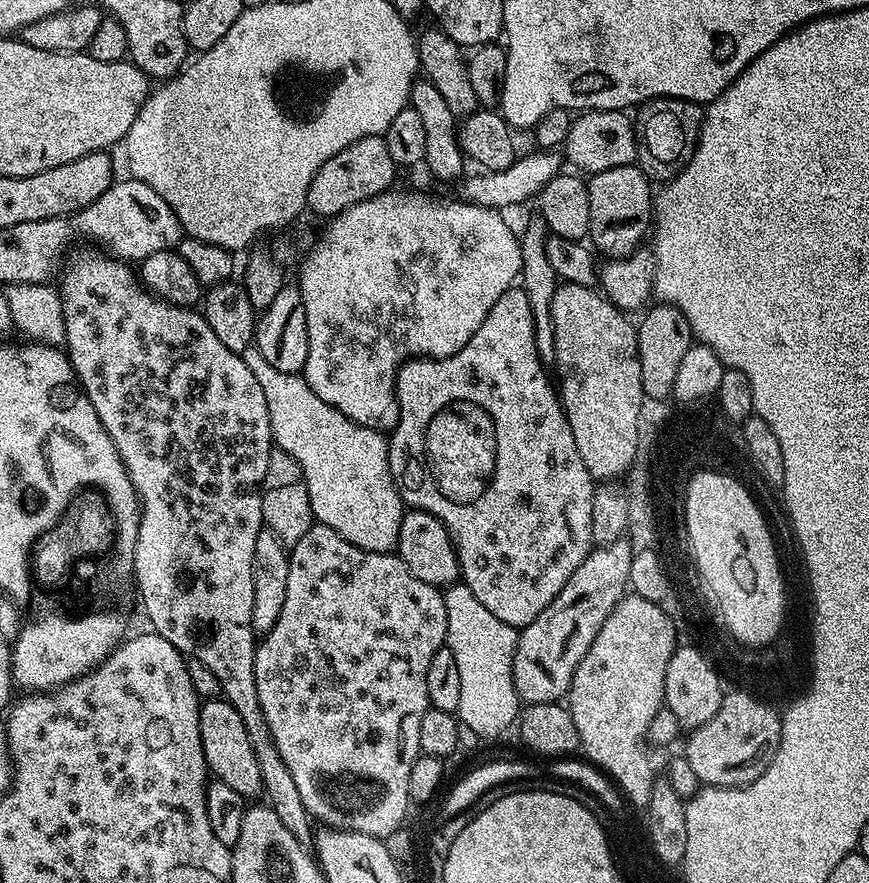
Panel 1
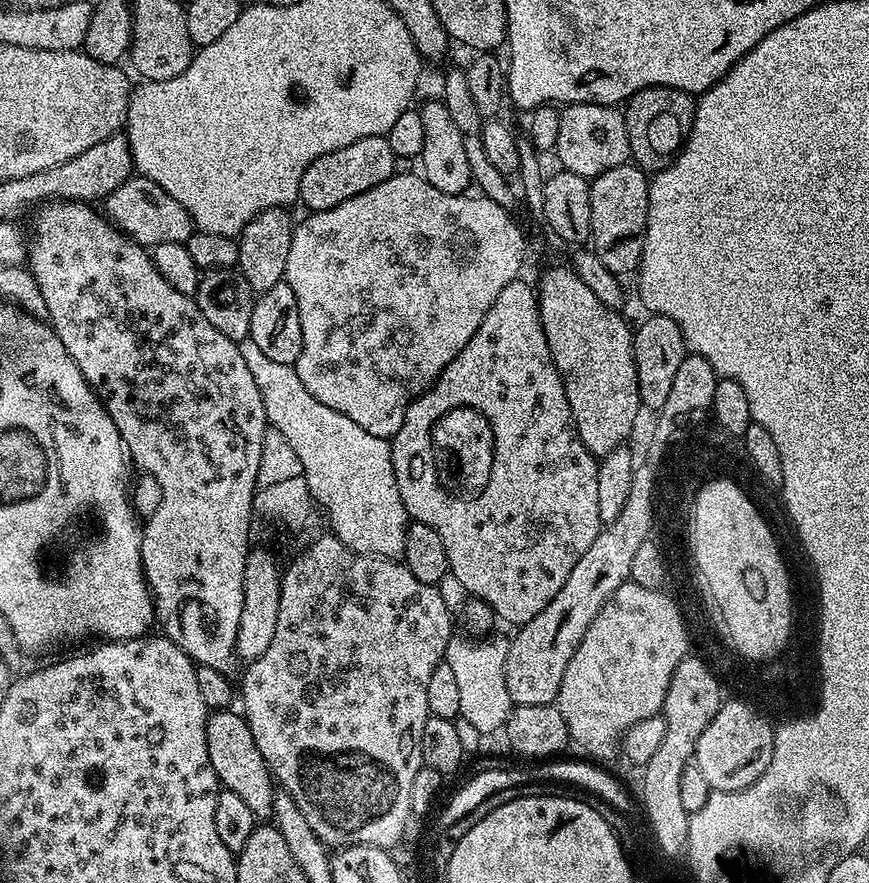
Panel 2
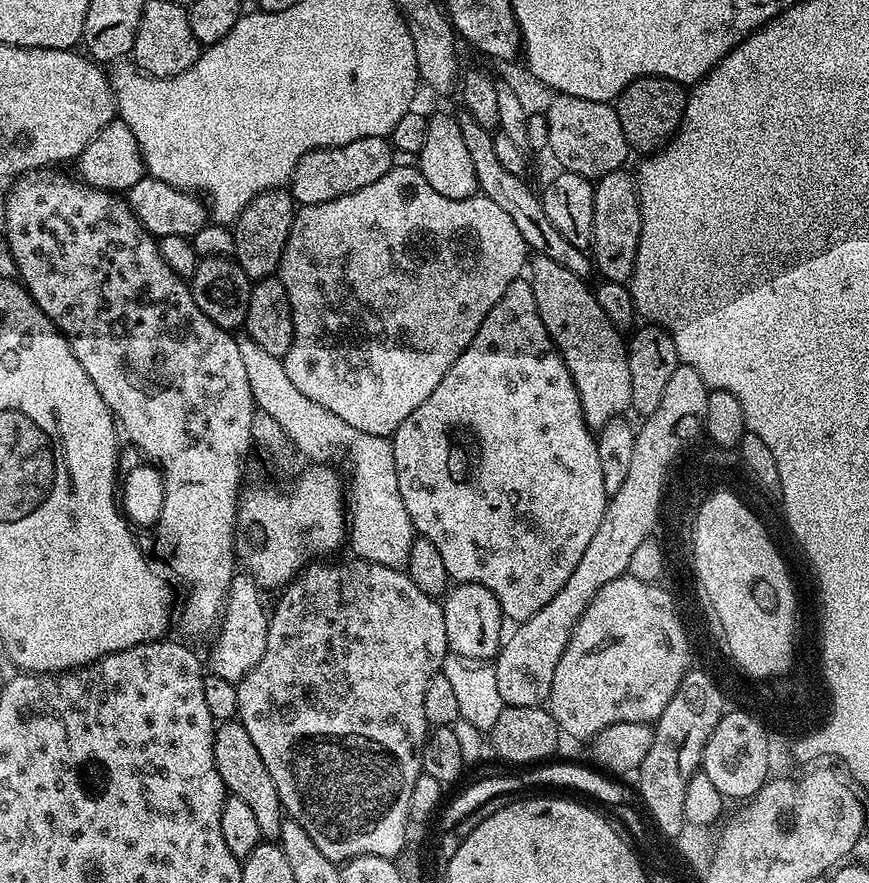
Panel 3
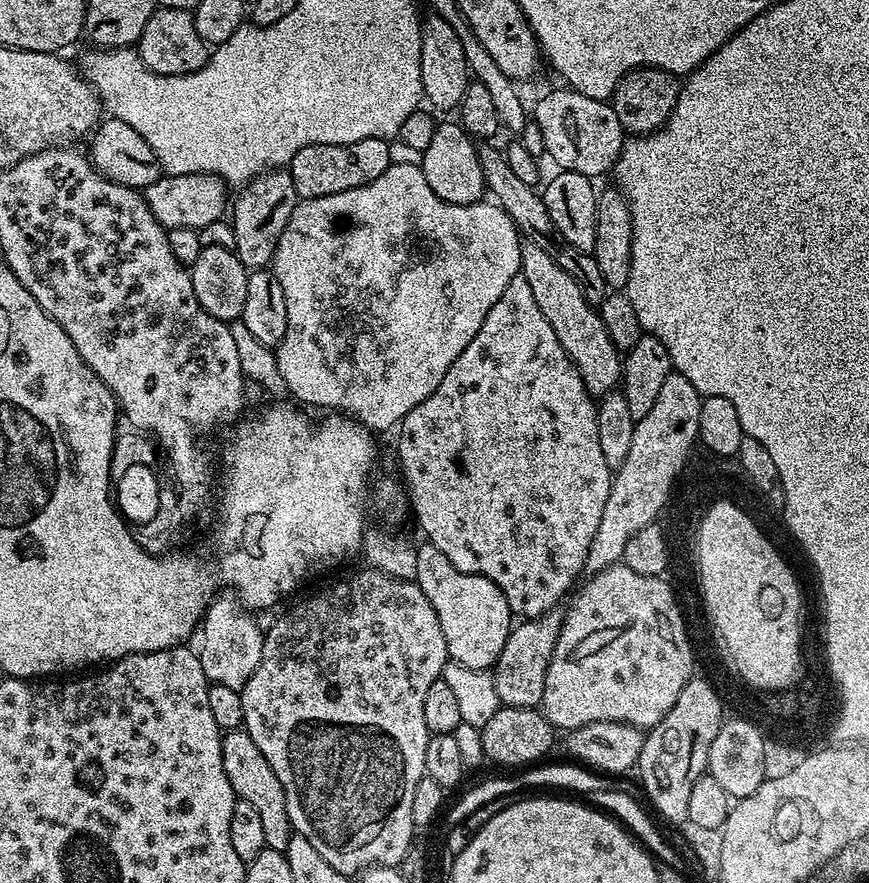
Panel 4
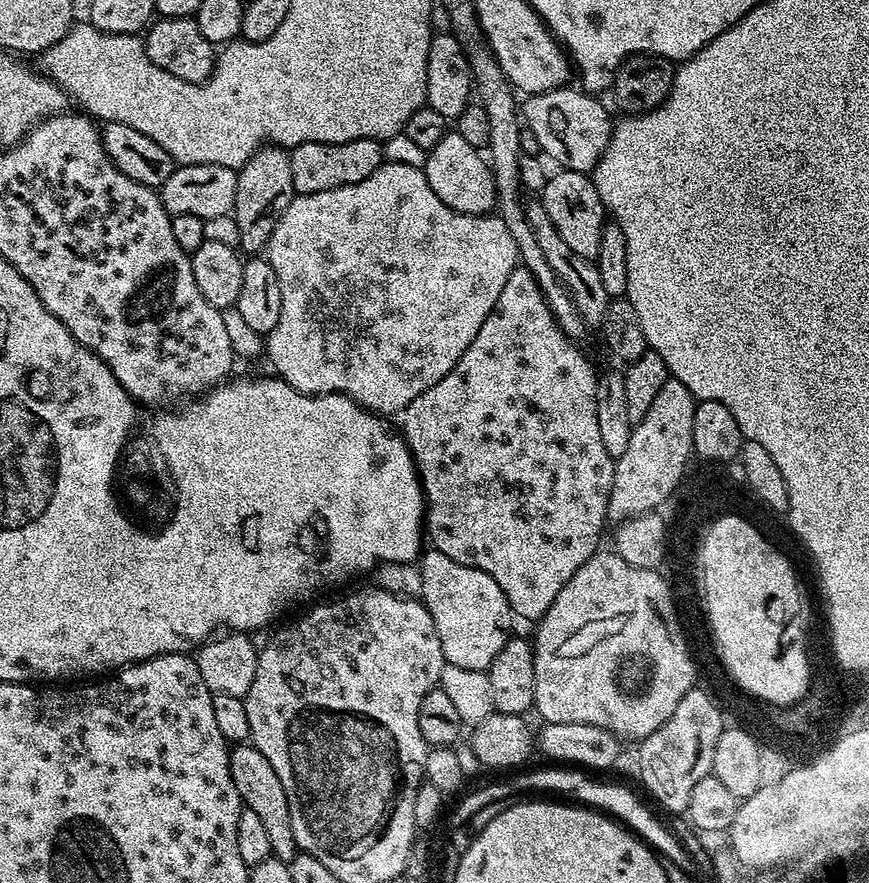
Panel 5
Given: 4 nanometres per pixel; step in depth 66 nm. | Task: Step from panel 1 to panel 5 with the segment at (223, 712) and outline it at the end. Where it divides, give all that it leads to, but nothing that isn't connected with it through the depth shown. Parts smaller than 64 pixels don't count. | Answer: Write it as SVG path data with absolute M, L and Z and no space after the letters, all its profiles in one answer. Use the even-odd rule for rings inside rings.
M251 742L235 745L229 751L230 778L234 778L234 786L240 795L243 807L254 810L259 820L266 826L266 834L270 838L270 850L275 859L290 862L298 851L294 838L294 826L290 826L290 802L286 802L286 789L283 788L278 773L270 761L264 757Z

